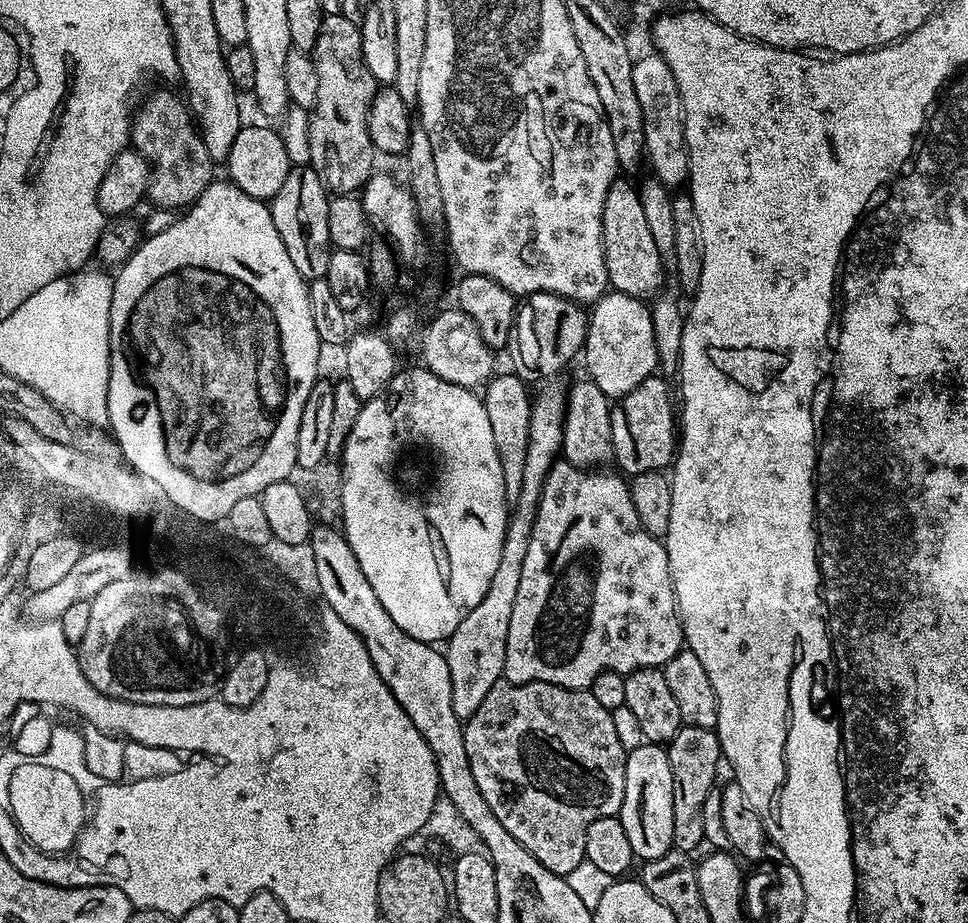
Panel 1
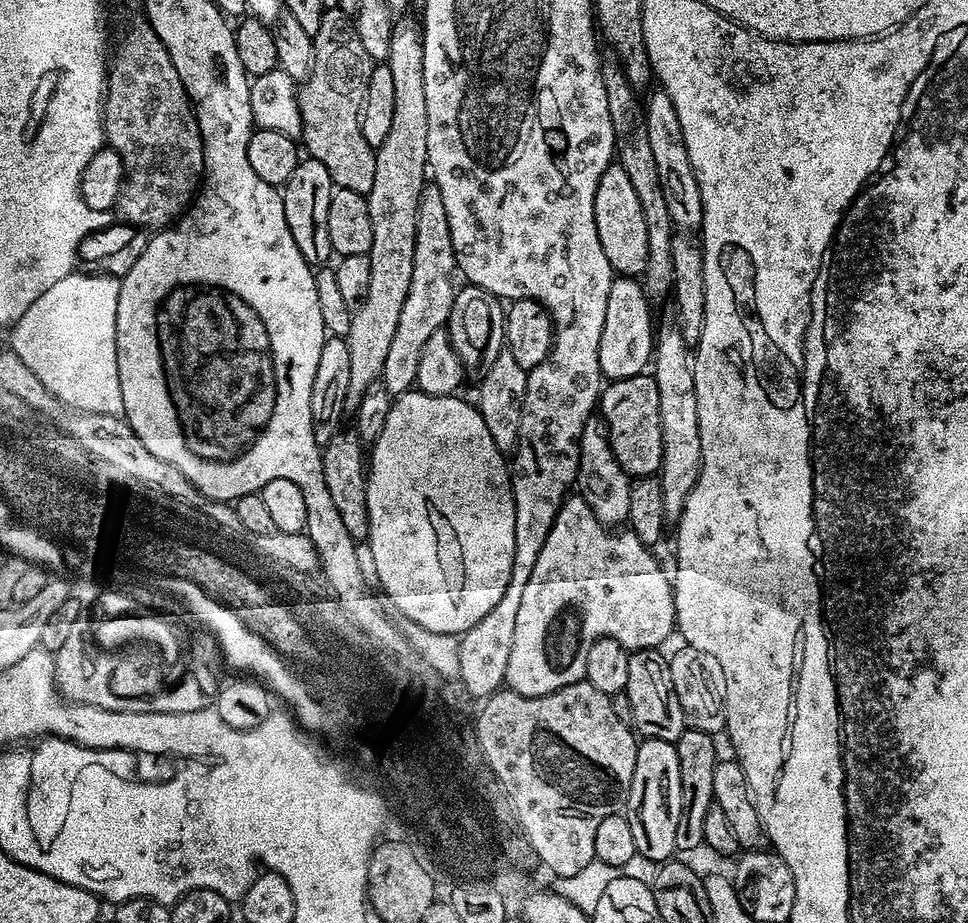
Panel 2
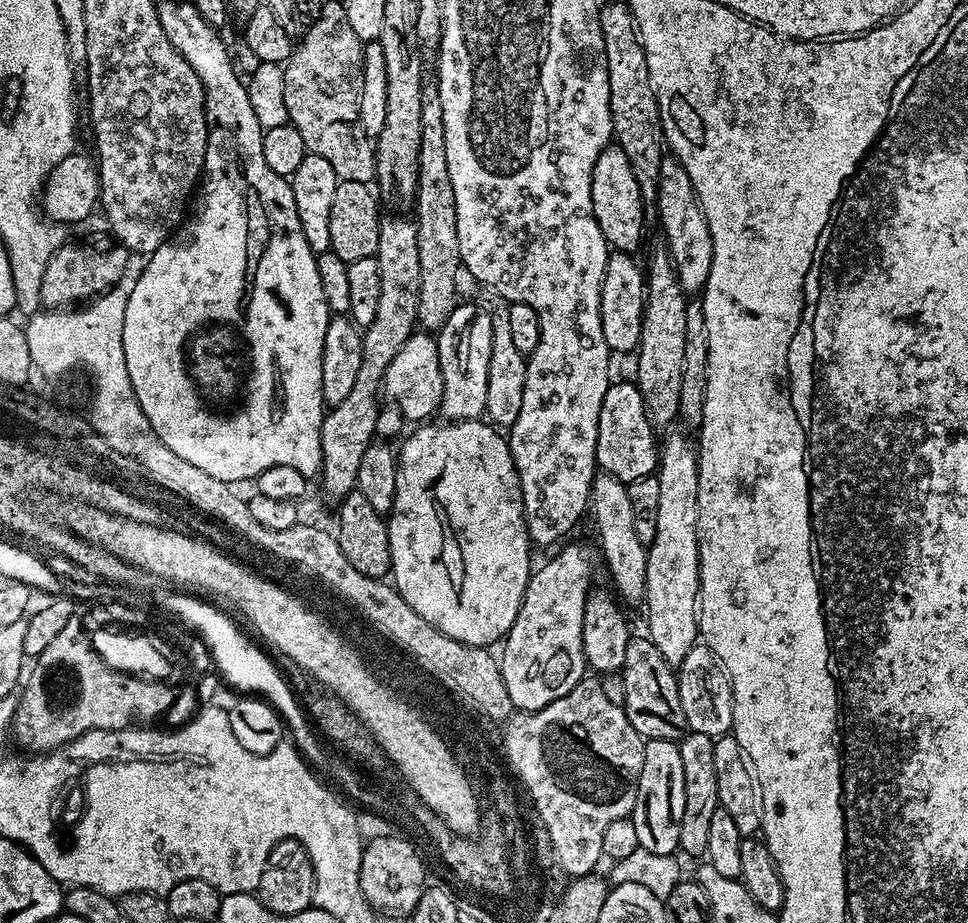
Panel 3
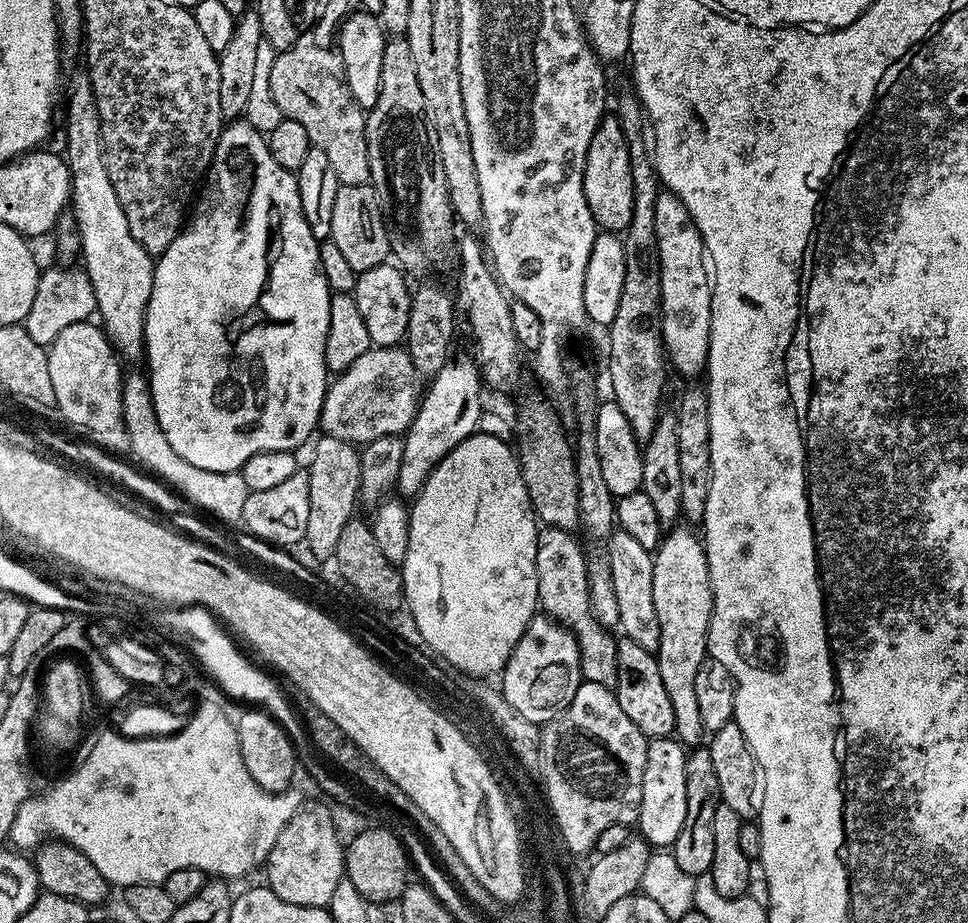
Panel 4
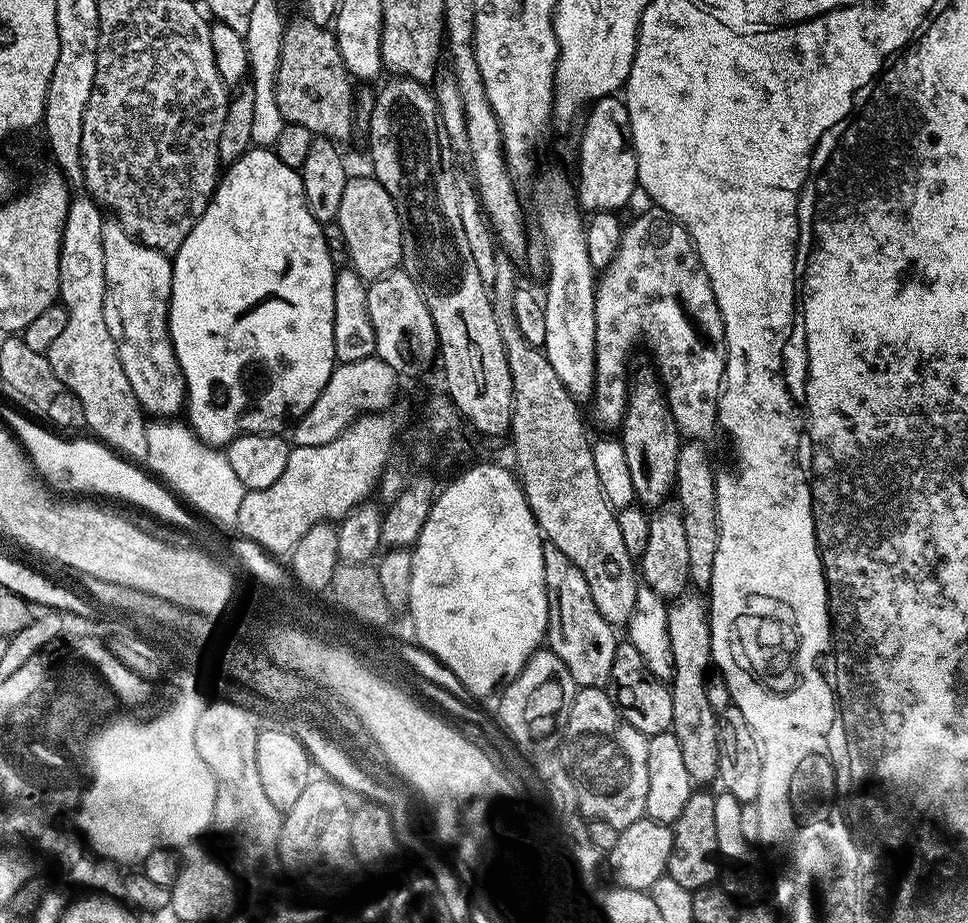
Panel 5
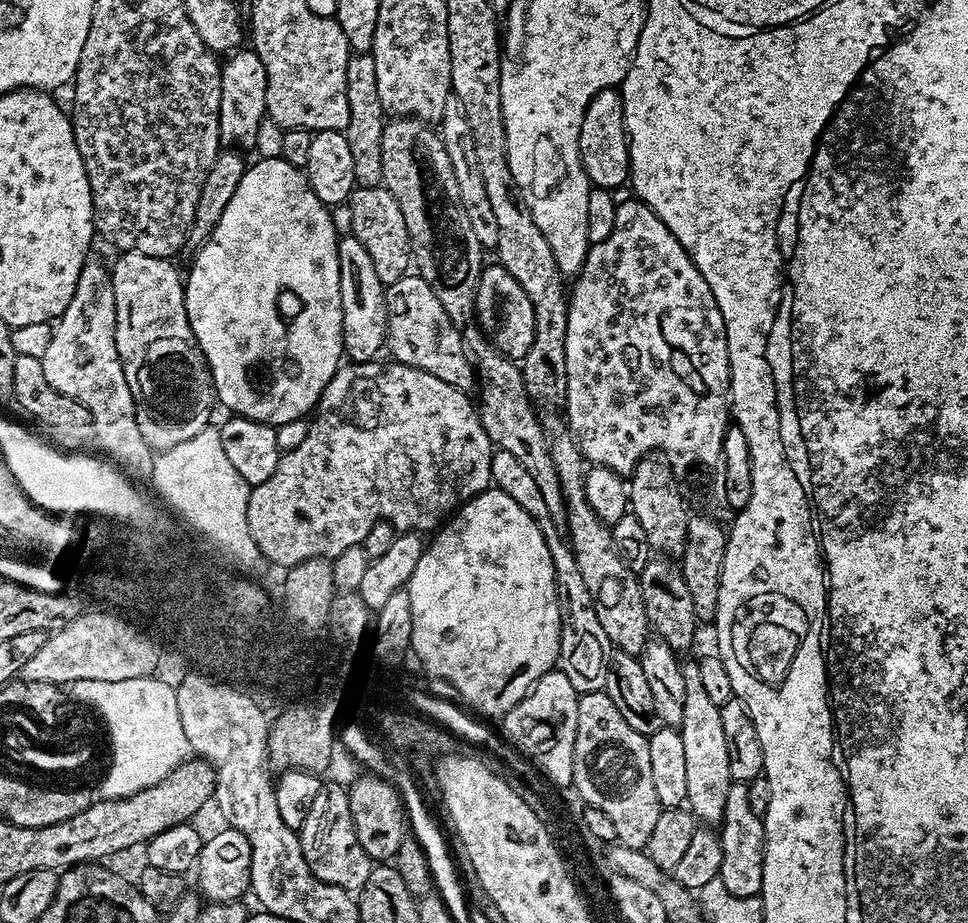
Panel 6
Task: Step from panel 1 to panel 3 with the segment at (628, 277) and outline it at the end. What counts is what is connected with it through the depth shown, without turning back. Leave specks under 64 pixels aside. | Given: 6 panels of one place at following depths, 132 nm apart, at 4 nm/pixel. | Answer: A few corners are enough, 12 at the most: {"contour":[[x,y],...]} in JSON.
{"contour":[[626,150],[594,162],[590,194],[609,249],[629,254],[646,205]]}

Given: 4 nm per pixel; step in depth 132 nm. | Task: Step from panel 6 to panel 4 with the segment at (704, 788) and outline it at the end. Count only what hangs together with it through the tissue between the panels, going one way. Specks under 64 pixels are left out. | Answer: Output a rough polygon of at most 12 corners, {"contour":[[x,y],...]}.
{"contour":[[663,537],[654,562],[658,670],[674,736],[705,739],[694,678],[709,655],[704,541]]}

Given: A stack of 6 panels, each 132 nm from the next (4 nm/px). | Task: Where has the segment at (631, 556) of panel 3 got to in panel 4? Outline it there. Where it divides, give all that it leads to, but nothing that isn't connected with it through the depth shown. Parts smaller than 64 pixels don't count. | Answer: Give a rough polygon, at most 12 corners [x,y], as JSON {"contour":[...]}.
{"contour":[[616,530],[606,541],[619,631],[655,652],[653,553]]}

